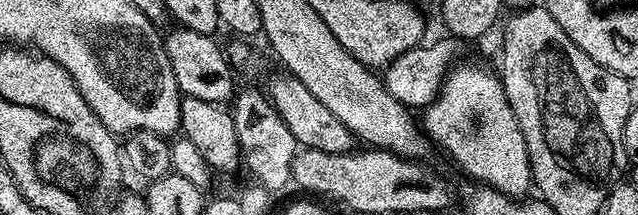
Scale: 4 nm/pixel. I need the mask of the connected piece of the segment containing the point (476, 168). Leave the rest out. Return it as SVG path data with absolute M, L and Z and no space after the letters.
M461 64L451 67L437 98L421 113L421 127L437 147L439 144L471 176L471 181L485 184L487 188L494 188L511 198L525 197L529 193L526 191L532 188L528 146L506 97L501 75L478 64Z

